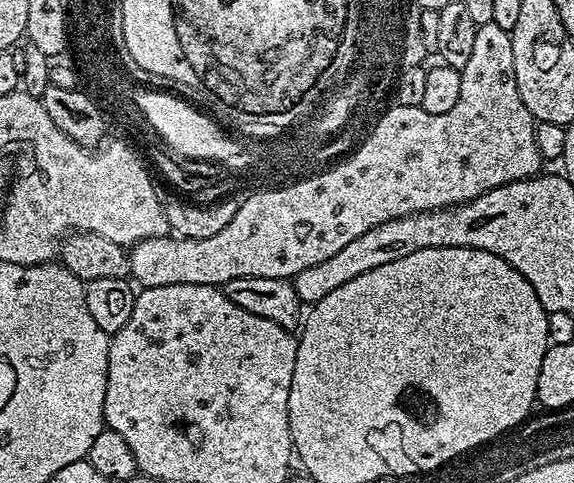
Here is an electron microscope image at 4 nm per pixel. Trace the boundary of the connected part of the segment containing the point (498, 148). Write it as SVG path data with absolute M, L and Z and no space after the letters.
M492 21L478 25L470 63L466 63L460 74L462 95L451 111L446 111L446 115L430 115L418 105L393 104L392 109L385 108L379 114L375 136L360 149L355 160L315 181L281 185L250 194L240 201L234 219L230 219L218 235L210 235L210 239L175 235L142 239L131 246L128 254L131 280L136 283L141 281L139 284L149 289L167 285L223 287L230 283L230 279L243 277L291 279L298 275L298 271L306 271L306 267L314 267L314 263L330 259L330 255L342 251L346 243L358 239L358 235L370 231L370 227L427 209L461 205L494 187L537 176L542 169L542 158L534 139L537 120L530 115L526 103L522 103L522 95L518 95L512 34L502 31L502 27Z

